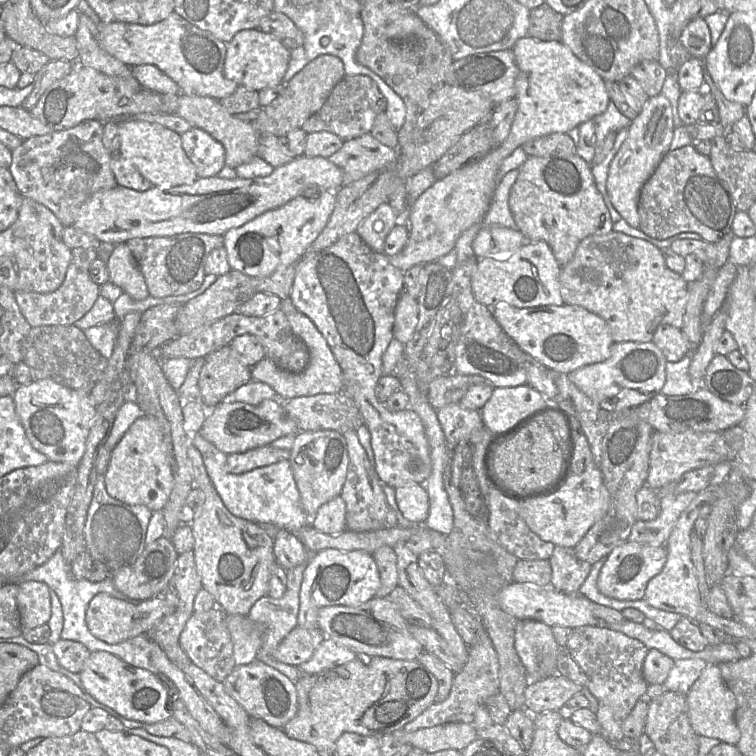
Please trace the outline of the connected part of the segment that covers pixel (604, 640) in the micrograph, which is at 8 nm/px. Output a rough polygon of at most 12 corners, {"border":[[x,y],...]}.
{"border":[[596,625],[572,628],[565,649],[598,700],[613,747],[648,683],[648,648]]}

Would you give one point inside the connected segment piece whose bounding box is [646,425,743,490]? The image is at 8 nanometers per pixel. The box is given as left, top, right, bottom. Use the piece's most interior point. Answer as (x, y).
(672, 454)

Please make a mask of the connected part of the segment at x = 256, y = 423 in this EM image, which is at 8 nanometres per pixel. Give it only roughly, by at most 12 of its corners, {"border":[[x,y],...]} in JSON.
{"border":[[278,398],[222,401],[199,431],[227,455],[297,432]]}

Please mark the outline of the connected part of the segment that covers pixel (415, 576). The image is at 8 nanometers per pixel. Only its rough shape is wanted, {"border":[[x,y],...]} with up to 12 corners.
{"border":[[397,543],[398,585],[430,615],[431,628],[465,663],[469,646],[449,608]]}

